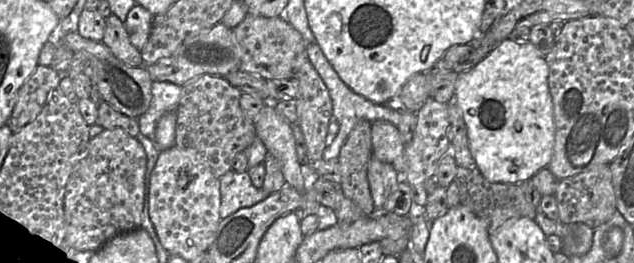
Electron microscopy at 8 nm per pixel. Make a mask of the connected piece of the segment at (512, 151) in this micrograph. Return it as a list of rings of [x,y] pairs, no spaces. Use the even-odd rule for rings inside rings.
[[[507,38],[500,42],[484,59],[468,71],[458,74],[453,102],[461,109],[469,139],[469,149],[480,173],[490,182],[522,183],[530,179],[541,169],[547,168],[553,153],[555,141],[554,111],[548,86],[548,65],[542,55],[530,42],[515,42]]]

